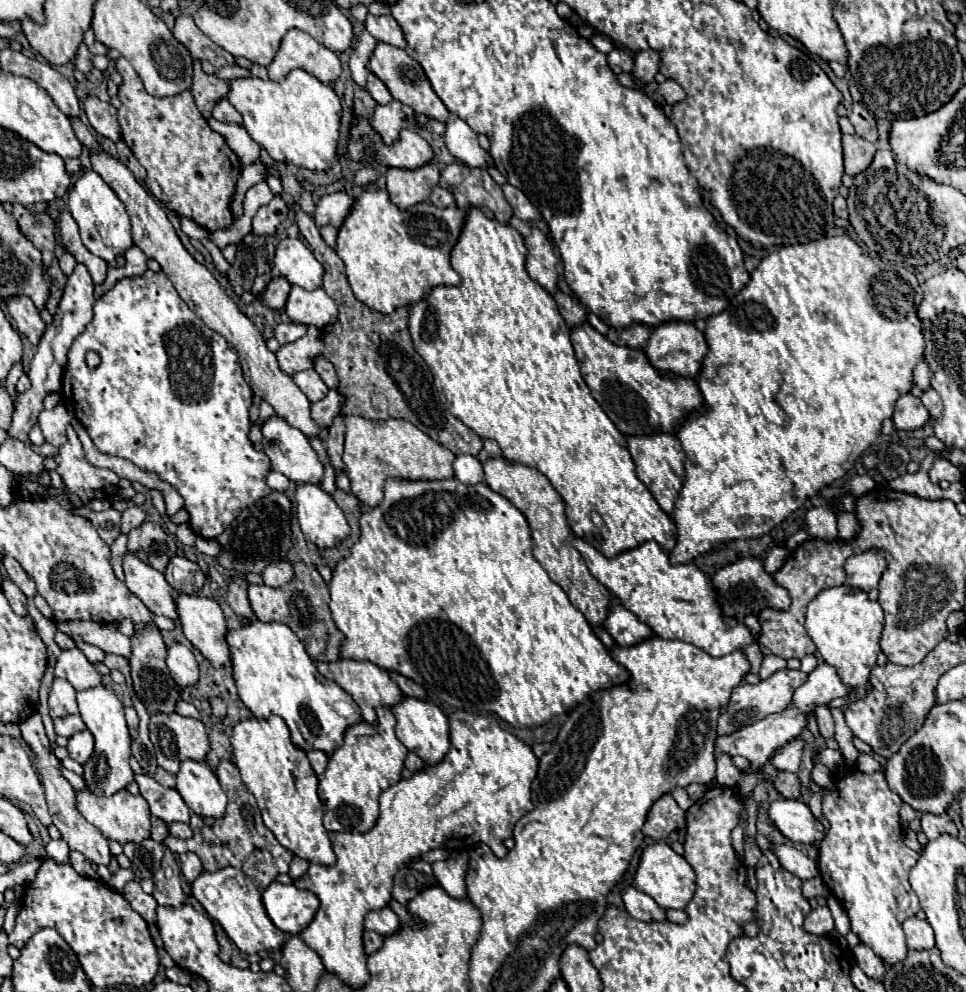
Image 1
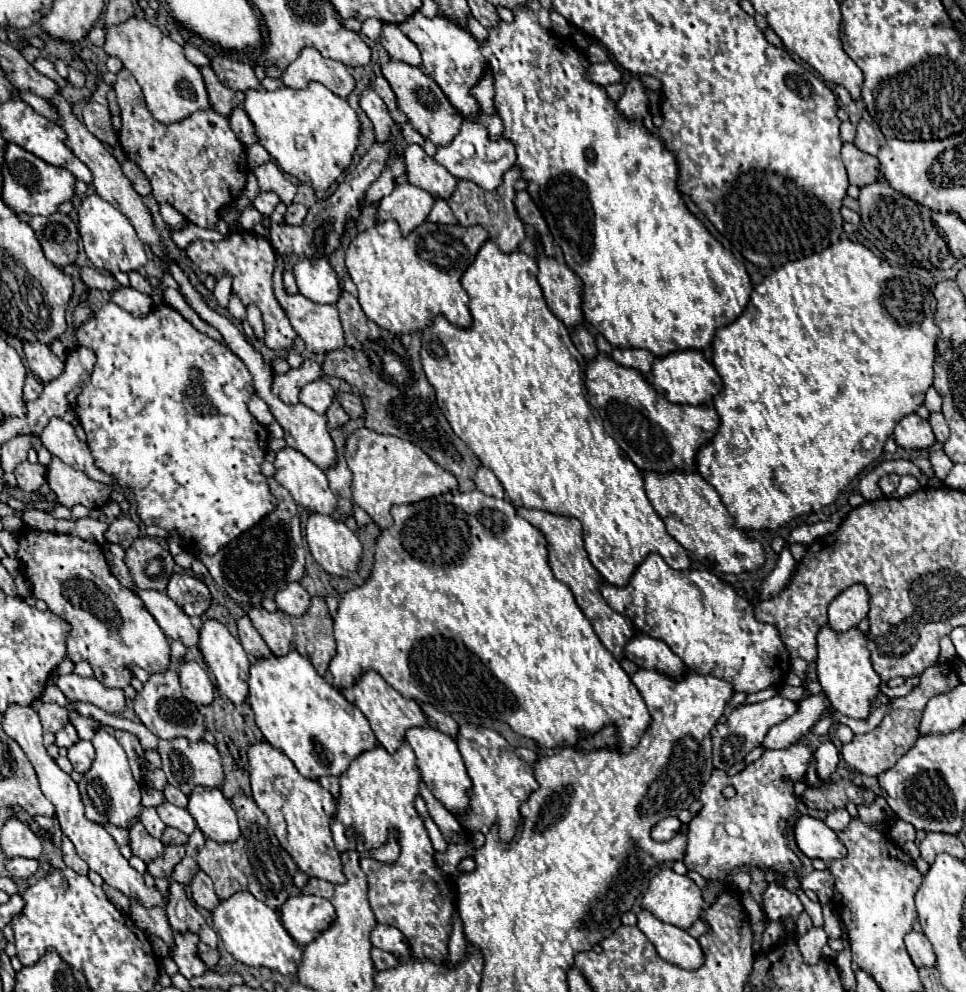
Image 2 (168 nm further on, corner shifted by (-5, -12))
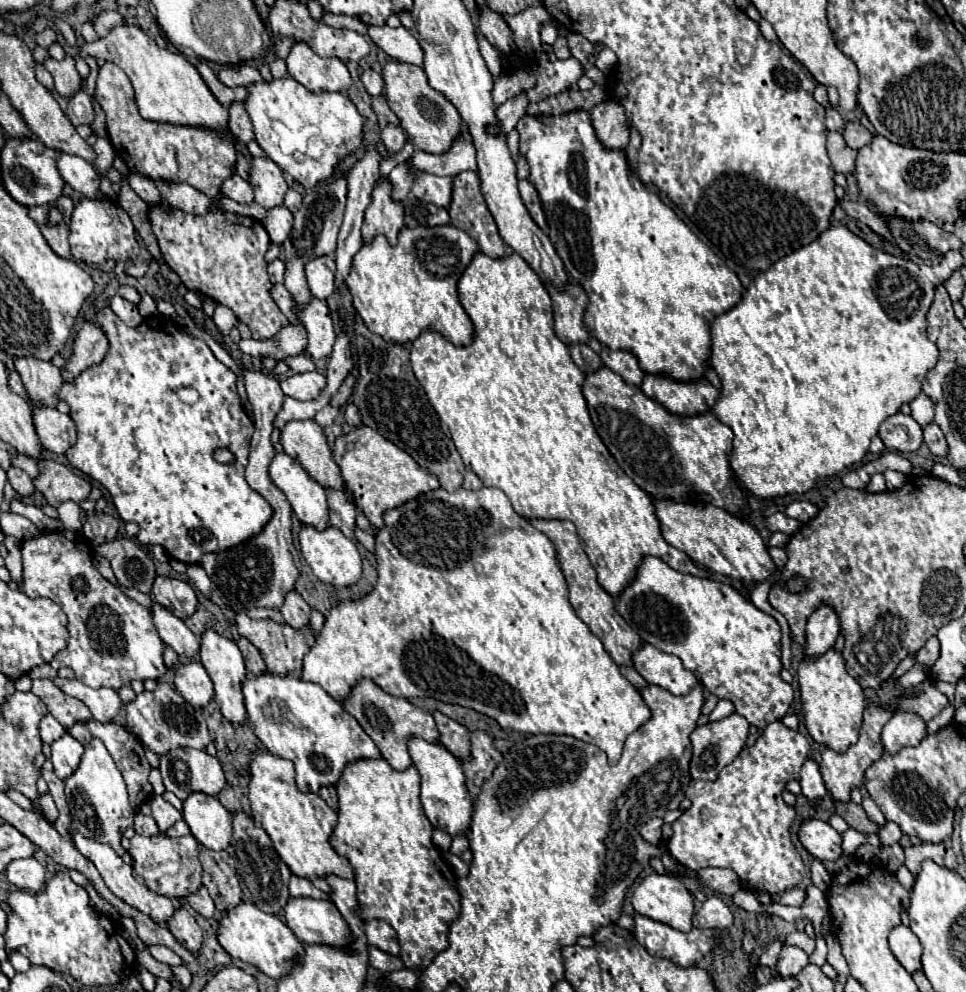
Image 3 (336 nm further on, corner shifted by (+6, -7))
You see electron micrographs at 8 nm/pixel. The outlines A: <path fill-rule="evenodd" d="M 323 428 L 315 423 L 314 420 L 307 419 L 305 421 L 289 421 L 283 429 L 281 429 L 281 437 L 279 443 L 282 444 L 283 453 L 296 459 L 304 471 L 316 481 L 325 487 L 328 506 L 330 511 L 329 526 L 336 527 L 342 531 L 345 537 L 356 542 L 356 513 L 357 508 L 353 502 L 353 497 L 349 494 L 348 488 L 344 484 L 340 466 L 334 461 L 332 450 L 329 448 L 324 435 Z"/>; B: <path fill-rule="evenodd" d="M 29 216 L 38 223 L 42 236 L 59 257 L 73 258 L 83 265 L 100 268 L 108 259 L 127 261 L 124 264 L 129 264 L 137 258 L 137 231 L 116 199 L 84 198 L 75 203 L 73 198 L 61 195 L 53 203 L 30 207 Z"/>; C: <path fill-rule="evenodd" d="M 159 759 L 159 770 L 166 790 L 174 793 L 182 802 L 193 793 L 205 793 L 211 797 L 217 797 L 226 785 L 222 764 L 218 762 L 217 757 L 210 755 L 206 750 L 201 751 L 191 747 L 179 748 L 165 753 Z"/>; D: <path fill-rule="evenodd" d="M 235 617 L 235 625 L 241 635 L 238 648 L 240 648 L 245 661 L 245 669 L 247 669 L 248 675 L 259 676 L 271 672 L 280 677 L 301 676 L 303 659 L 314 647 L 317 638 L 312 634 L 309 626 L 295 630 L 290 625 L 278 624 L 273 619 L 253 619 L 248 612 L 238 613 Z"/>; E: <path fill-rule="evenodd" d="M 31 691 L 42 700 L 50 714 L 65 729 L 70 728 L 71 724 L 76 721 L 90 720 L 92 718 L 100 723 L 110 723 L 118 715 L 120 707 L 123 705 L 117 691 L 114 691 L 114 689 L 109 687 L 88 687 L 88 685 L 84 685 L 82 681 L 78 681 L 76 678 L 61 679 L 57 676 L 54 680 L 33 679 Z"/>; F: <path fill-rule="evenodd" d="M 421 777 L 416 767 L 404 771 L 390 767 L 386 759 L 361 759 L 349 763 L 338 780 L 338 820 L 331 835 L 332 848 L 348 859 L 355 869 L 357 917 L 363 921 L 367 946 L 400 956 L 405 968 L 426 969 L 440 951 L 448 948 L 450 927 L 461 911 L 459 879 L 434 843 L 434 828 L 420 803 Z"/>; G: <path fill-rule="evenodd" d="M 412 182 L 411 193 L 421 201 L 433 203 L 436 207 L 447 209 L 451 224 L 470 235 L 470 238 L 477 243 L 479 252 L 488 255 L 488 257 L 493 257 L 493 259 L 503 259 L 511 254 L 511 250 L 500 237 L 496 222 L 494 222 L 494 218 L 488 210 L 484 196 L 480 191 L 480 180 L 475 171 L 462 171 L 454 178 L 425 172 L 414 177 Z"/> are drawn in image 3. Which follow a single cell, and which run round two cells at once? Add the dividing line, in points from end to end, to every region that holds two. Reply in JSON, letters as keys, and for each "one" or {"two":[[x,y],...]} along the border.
{"A":{"two":[[325,488],[342,490],[352,502]]},"B":{"two":[[76,203],[70,215],[68,225],[67,241],[71,257]]},"C":"one","D":{"two":[[241,637],[243,636],[259,652],[267,671]]},"E":{"two":[[53,680],[63,692],[77,698],[93,717]]},"F":{"two":[[364,923],[373,918],[385,920],[396,933],[399,955]]},"G":{"two":[[453,178],[451,200],[447,209]]}}

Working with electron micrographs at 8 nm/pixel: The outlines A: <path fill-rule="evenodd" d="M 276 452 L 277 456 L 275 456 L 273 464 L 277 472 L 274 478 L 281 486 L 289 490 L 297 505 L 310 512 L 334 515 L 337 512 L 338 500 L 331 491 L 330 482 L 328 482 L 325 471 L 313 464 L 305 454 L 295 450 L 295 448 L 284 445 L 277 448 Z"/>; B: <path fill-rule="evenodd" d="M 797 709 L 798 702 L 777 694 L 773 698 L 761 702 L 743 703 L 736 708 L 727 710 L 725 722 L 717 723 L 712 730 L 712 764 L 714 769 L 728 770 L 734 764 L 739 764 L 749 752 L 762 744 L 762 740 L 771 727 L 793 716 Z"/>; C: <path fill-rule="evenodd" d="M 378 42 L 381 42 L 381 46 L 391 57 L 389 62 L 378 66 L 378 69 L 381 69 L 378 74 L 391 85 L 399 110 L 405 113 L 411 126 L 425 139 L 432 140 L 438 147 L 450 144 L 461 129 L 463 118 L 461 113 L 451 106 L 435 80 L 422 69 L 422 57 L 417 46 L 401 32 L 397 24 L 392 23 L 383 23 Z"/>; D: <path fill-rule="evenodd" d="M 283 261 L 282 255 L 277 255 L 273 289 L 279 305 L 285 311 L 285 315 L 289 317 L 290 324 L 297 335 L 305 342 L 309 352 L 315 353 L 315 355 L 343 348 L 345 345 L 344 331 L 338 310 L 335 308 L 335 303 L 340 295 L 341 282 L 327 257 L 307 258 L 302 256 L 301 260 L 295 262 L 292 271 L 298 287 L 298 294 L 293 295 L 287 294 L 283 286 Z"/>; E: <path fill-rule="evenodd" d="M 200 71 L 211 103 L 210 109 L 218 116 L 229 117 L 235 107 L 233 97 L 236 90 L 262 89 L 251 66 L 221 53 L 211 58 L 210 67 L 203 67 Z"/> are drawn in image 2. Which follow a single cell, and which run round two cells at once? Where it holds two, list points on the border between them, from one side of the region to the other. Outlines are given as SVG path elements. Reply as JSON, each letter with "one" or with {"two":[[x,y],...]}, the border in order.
{"A":"one","B":"one","C":{"two":[[391,59],[398,59],[421,67]]},"D":{"two":[[298,293],[317,303],[330,303],[334,305]]},"E":{"two":[[209,67],[223,84],[234,91]]}}

